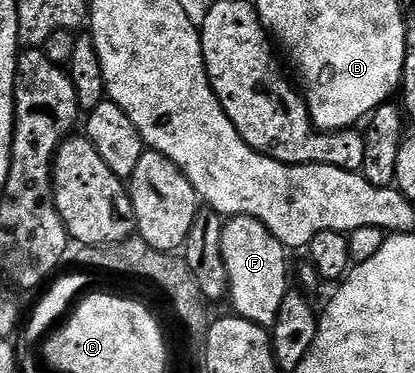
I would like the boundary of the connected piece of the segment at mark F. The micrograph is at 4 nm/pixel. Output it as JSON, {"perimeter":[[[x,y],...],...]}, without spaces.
{"perimeter":[[[229,218],[222,228],[222,260],[229,277],[228,301],[233,301],[232,313],[254,322],[256,326],[272,328],[279,308],[290,289],[289,270],[285,267],[287,251],[269,229],[254,218]]]}

